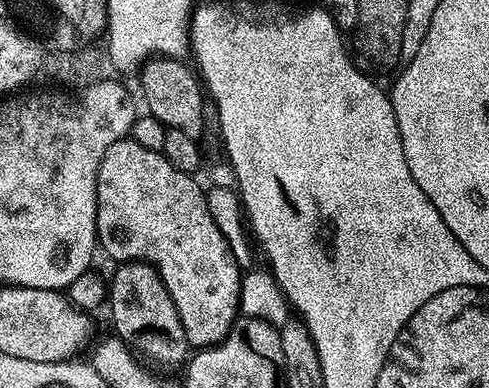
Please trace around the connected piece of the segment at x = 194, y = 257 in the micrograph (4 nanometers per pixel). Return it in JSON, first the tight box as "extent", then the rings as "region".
{"extent":[94,139,243,350],"region":[[[132,139],[116,140],[104,151],[104,159],[100,159],[96,179],[98,210],[94,222],[98,228],[97,244],[114,263],[145,261],[157,269],[168,295],[172,295],[172,303],[176,303],[180,323],[184,323],[187,346],[199,350],[219,345],[238,320],[238,292],[243,274],[208,211],[203,186],[198,186],[194,180],[191,174],[176,171],[161,153],[148,151],[148,147],[140,147],[140,143]]]}

